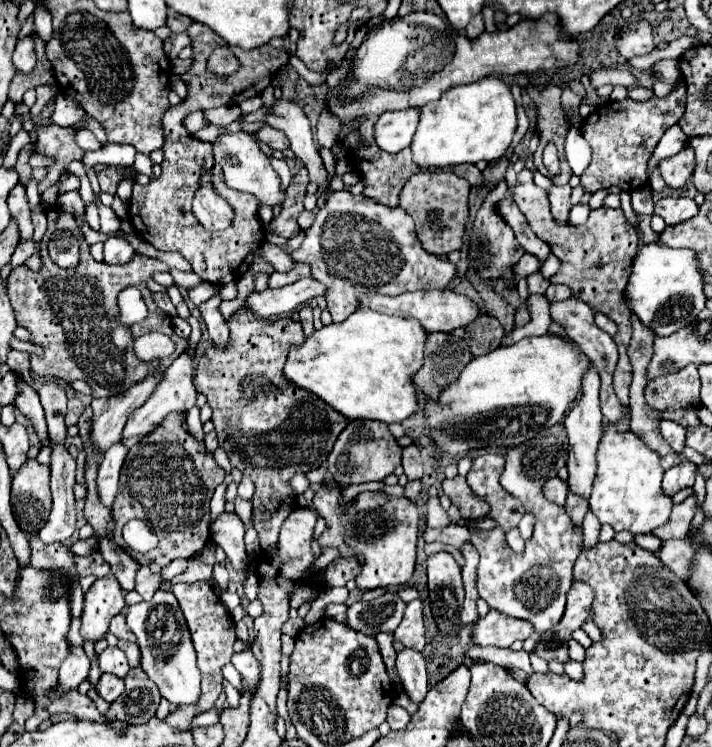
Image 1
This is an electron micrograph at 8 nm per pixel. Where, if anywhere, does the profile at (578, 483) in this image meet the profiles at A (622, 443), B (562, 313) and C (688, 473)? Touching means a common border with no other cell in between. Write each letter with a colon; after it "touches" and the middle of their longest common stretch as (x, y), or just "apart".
A: touches (596, 460)
B: touches (599, 392)
C: apart

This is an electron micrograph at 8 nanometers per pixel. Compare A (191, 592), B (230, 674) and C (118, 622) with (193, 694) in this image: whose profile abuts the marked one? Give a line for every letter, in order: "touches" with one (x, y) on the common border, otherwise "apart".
A: touches (194, 649)
B: apart
C: touches (129, 627)

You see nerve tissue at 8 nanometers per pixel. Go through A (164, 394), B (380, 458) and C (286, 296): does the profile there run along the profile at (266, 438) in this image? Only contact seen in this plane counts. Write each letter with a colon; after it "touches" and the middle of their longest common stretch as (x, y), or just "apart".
A: touches (193, 378)
B: touches (335, 441)
C: touches (262, 316)

